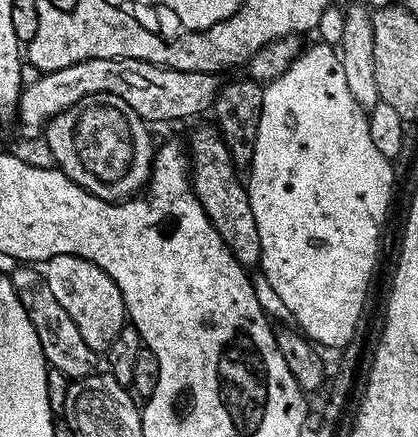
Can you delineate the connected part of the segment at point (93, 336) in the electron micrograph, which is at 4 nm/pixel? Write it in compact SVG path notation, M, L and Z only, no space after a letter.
M56 256L44 261L43 275L47 286L51 286L51 294L55 294L55 302L71 314L71 322L75 322L83 342L87 342L93 352L104 353L127 324L119 286L115 286L113 279L99 270L99 266L78 256Z

